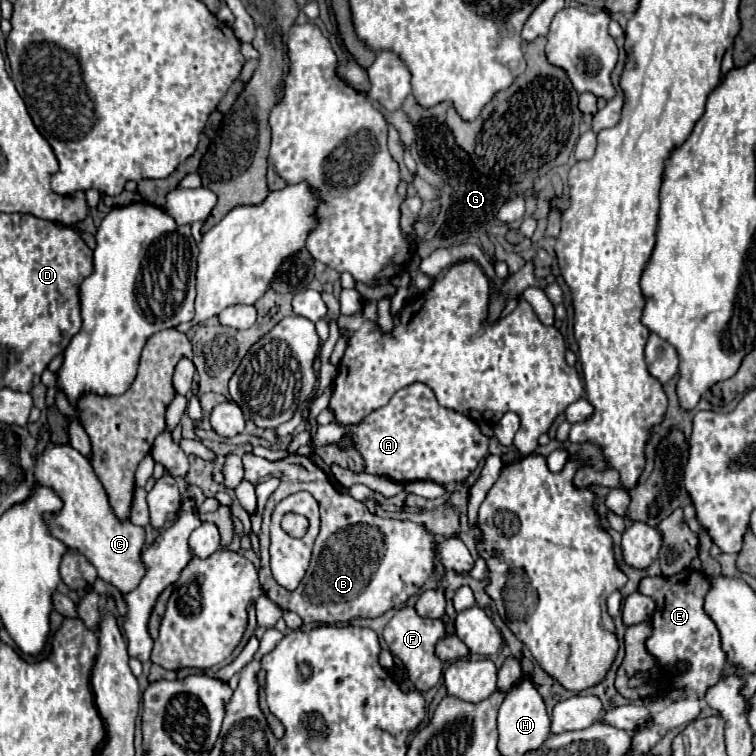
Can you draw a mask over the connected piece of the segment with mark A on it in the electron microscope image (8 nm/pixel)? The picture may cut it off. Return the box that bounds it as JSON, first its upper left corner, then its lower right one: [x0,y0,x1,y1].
[314,383,488,483]

